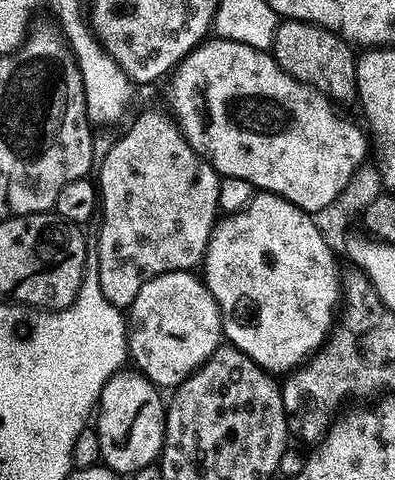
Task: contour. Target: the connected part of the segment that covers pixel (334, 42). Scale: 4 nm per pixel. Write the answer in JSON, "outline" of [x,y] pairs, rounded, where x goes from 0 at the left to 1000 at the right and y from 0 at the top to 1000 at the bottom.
{"outline":[[[716,42],[694,83],[689,117],[722,152],[772,177],[792,179],[838,213],[886,210],[909,200],[906,146],[896,135],[899,104],[863,77],[777,44]]]}

